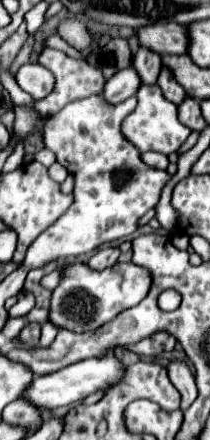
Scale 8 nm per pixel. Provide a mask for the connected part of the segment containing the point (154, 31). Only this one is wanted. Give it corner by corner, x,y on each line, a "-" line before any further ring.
178,23
146,25
142,29
136,29
136,37
140,47
146,47
158,55
182,55
188,47
186,27

